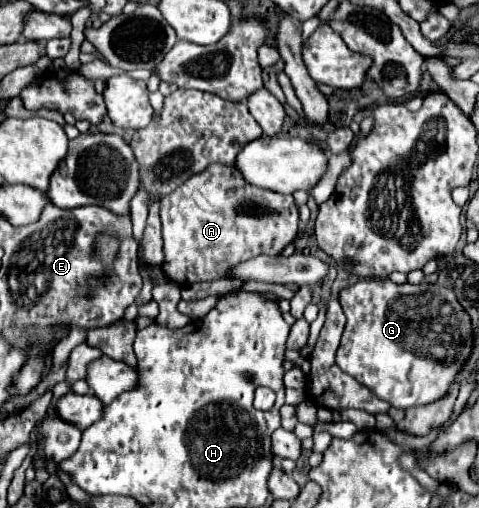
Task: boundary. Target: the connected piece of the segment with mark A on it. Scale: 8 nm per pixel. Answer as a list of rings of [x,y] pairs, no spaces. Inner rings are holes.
[[[213,163],[161,199],[161,223],[165,241],[163,273],[171,283],[185,287],[195,281],[215,281],[231,265],[261,253],[281,253],[297,237],[299,211],[293,195],[251,187],[231,165]]]

